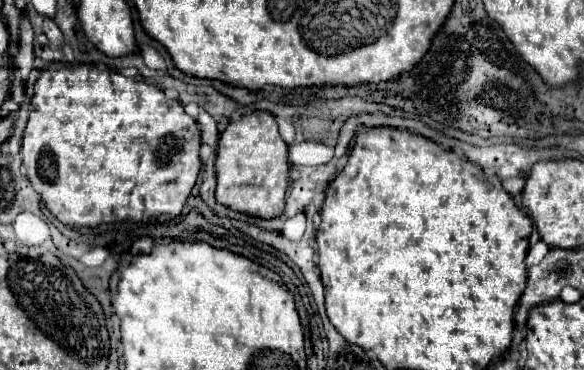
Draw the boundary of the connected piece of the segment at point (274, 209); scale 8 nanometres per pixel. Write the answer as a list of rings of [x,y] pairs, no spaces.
[[[259,110],[259,114],[249,114],[241,120],[229,122],[229,126],[219,134],[217,146],[217,202],[261,218],[279,216],[285,206],[289,162],[287,144],[279,136],[275,116]]]

